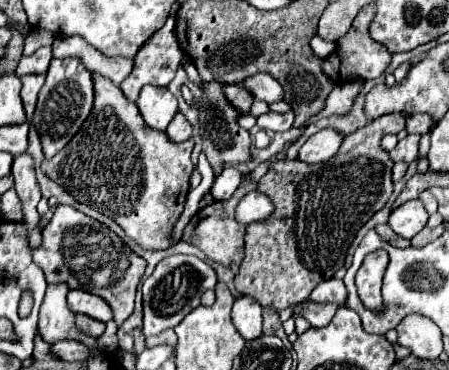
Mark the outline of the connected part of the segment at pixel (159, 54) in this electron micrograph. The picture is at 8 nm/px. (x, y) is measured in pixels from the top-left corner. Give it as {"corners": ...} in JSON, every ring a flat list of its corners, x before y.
{"corners":[[170,17,166,25,156,31,136,53,134,71,120,85,130,101,138,99,144,85,166,87,174,79,176,69,182,65,184,57,178,41,174,39,174,27,176,21]]}

